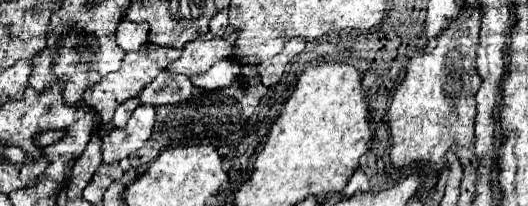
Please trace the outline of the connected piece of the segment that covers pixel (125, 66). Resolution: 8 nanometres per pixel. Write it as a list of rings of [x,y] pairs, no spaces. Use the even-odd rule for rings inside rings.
[[[146,44],[146,48],[140,48],[138,52],[128,52],[124,56],[120,70],[108,74],[108,78],[102,78],[100,84],[96,84],[96,86],[92,86],[92,90],[84,92],[84,102],[88,102],[88,106],[92,106],[96,114],[100,114],[102,122],[108,124],[108,122],[112,122],[112,116],[114,116],[114,110],[118,104],[126,102],[128,98],[136,98],[140,94],[140,90],[144,90],[158,76],[158,72],[166,70],[168,64],[174,62],[174,58],[180,58],[180,54],[182,54],[182,50],[178,50],[178,48],[164,48],[164,46],[156,46],[156,44]]]

